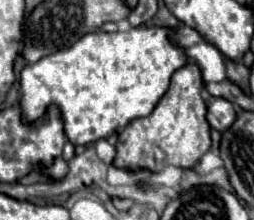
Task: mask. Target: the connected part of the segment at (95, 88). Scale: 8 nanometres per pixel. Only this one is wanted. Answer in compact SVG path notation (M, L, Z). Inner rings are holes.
M133 27L125 33L103 33L95 31L85 37L81 37L75 45L57 51L53 55L43 57L41 61L27 65L21 71L21 99L19 105L23 109L23 119L27 123L41 117L51 103L61 107L61 117L65 123L65 135L73 145L87 145L97 139L107 137L109 133L117 131L117 127L125 127L137 117L145 117L153 111L153 107L159 103L159 99L165 95L169 87L171 75L185 67L189 57L183 47L177 47L177 43L169 43L169 27Z

